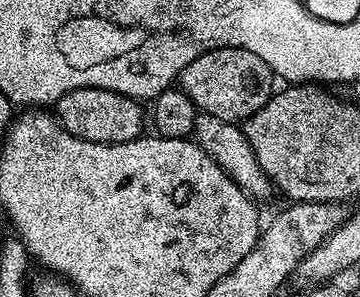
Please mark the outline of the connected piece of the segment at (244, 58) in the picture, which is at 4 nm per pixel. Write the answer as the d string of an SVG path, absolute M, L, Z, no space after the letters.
M217 48L200 54L196 62L188 62L188 66L184 66L180 87L184 94L188 94L188 98L192 98L199 113L221 120L241 122L268 103L276 91L276 77L264 58L256 58L256 54L248 50Z

